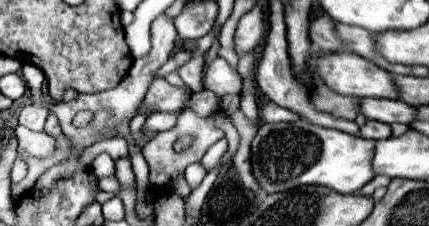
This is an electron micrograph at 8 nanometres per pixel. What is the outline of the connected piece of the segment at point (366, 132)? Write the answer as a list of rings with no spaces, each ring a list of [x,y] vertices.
[[[367,121],[363,127],[361,127],[361,137],[365,137],[365,139],[375,139],[375,141],[379,141],[379,139],[387,139],[391,135],[391,129],[389,129],[389,125],[387,123],[379,123],[379,121]]]

